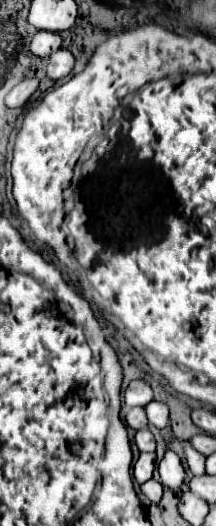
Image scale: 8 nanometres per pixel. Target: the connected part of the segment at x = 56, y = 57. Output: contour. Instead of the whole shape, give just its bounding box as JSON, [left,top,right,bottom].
[47,49,73,81]

